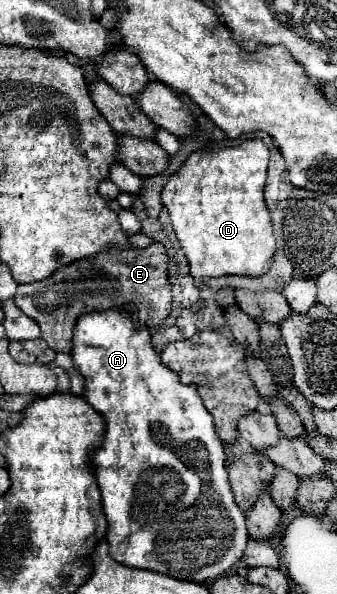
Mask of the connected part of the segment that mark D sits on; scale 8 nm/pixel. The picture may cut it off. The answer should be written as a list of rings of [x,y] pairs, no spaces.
[[[246,139],[238,147],[224,147],[214,143],[212,149],[198,149],[188,155],[178,173],[168,175],[162,189],[162,203],[170,213],[170,221],[178,243],[188,259],[190,275],[194,281],[202,277],[220,275],[262,275],[268,271],[272,255],[276,251],[276,241],[270,223],[270,211],[264,203],[264,181],[270,161],[270,151],[262,139]]]

